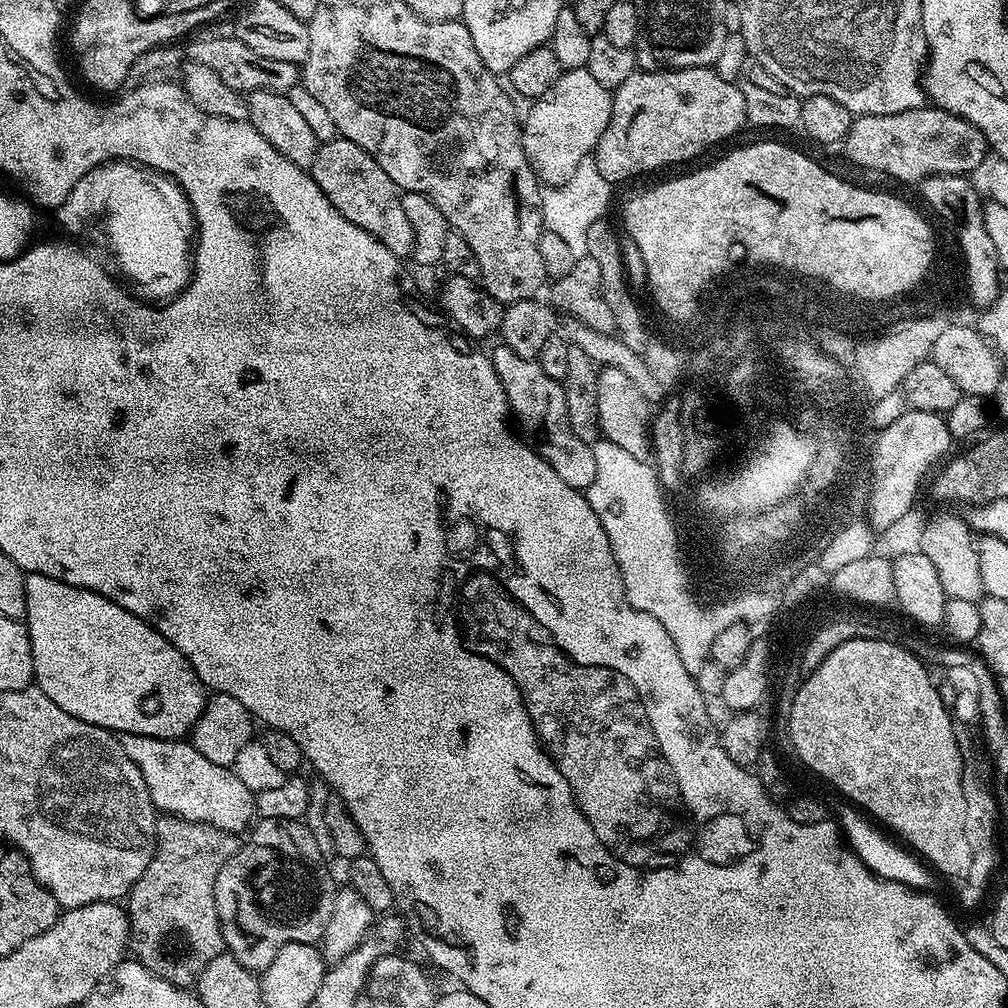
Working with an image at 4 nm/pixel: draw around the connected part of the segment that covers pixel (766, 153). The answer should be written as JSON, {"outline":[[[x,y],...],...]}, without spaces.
{"outline":[[[764,140],[761,144],[748,144],[745,148],[736,148],[729,156],[713,162],[709,168],[700,168],[697,172],[688,172],[685,176],[676,176],[673,180],[664,180],[661,184],[653,186],[649,192],[636,196],[624,208],[624,228],[632,239],[631,247],[638,253],[640,263],[644,264],[646,272],[652,277],[652,288],[656,291],[656,298],[660,304],[671,312],[671,315],[683,317],[689,316],[695,305],[697,293],[701,293],[699,287],[707,283],[708,276],[718,271],[725,263],[728,245],[732,241],[742,240],[750,249],[752,256],[759,260],[775,261],[785,264],[789,268],[797,268],[802,272],[812,273],[814,276],[824,277],[832,281],[832,284],[840,285],[850,292],[860,292],[863,296],[888,296],[888,293],[900,292],[900,289],[908,288],[917,277],[924,272],[925,264],[929,257],[929,234],[920,219],[917,219],[915,207],[908,205],[906,201],[891,196],[888,192],[875,192],[872,188],[859,188],[832,172],[827,172],[820,164],[815,164],[804,152],[796,148],[787,148],[784,144],[775,144],[772,140]]]}

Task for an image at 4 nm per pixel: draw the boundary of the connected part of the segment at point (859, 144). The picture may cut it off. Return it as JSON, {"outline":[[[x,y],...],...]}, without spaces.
{"outline":[[[935,106],[911,108],[885,116],[855,117],[843,148],[860,168],[885,172],[896,180],[915,182],[924,181],[929,176],[971,174],[985,163],[990,152],[988,140],[972,123]]]}

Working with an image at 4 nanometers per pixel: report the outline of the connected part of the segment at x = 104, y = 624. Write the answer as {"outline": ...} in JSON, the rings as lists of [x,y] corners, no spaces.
{"outline":[[[33,572],[25,575],[24,585],[28,633],[30,636],[44,636],[44,644],[52,644],[50,702],[54,702],[54,706],[62,706],[66,714],[113,734],[182,740],[191,733],[208,703],[209,693],[190,662],[170,641],[162,638],[158,630],[97,592],[75,588]]]}

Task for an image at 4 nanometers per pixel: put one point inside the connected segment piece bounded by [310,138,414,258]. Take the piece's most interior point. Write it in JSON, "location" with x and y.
{"location":[358,188]}

